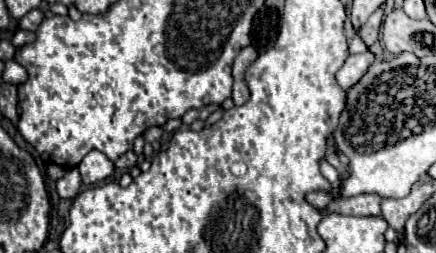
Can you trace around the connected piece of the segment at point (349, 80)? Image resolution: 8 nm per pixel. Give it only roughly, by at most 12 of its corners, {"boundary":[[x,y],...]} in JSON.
{"boundary":[[370,49],[350,55],[336,73],[344,91],[354,87],[374,63]]}

